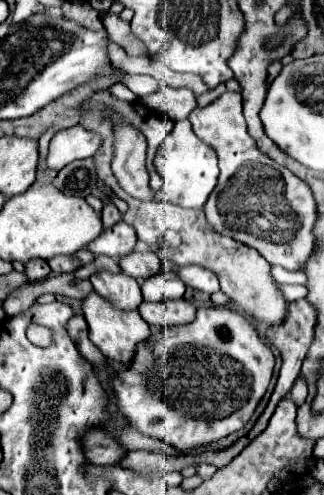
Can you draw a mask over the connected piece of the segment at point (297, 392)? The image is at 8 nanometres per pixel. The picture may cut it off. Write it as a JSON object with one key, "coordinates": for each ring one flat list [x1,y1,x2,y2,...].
{"coordinates":[[298,377,289,395,292,400,296,402,297,406,302,405,305,402,305,399,308,395,308,389,306,389,306,383,302,383,301,377]]}

